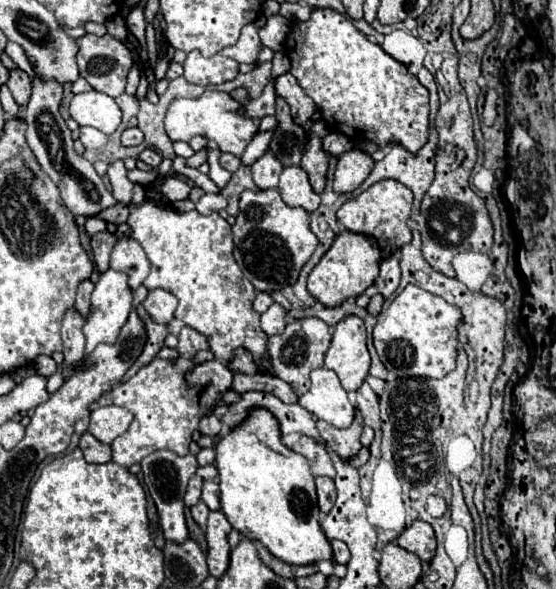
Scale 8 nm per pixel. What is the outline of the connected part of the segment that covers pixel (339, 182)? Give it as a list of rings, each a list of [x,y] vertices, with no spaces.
[[[351,149],[343,155],[339,155],[339,163],[335,169],[335,179],[333,179],[333,189],[337,193],[347,193],[357,189],[373,169],[373,157],[367,155],[365,151]]]

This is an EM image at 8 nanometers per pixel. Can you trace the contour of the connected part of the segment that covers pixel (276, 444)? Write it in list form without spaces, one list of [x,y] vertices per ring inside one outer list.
[[[253,409],[241,425],[223,435],[215,445],[215,467],[219,471],[221,511],[241,535],[261,541],[285,563],[309,565],[331,559],[331,545],[317,521],[319,507],[309,461],[283,445],[273,413]]]

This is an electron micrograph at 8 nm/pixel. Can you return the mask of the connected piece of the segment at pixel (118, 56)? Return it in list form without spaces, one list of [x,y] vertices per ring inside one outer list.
[[[85,33],[83,37],[77,39],[77,65],[79,65],[79,73],[81,77],[95,89],[101,91],[109,97],[119,97],[125,91],[125,81],[127,81],[127,73],[131,71],[135,59],[133,53],[127,49],[125,41],[111,37],[109,33],[103,37],[97,37],[93,33]]]

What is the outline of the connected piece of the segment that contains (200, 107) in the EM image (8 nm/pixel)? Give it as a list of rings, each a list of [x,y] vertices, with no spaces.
[[[205,91],[199,99],[175,99],[165,115],[165,131],[171,141],[189,141],[195,135],[205,135],[207,139],[215,139],[221,153],[231,153],[241,157],[251,139],[257,133],[257,127],[251,119],[237,113],[239,101],[219,91]]]

